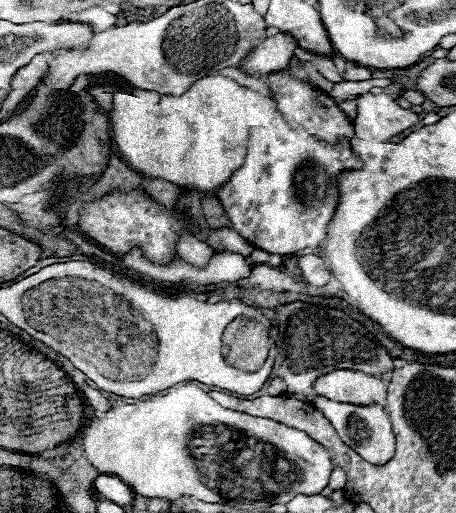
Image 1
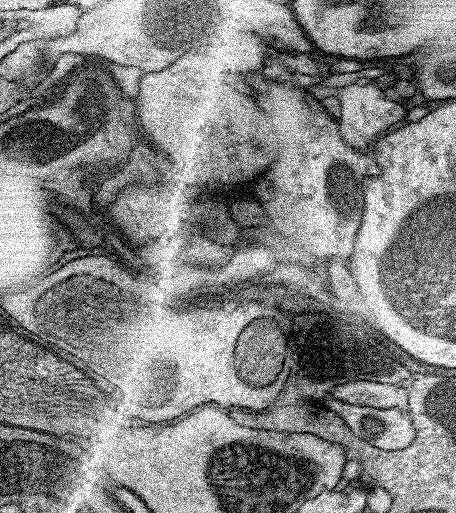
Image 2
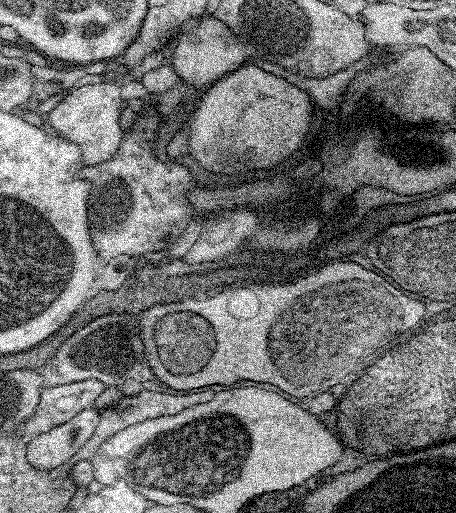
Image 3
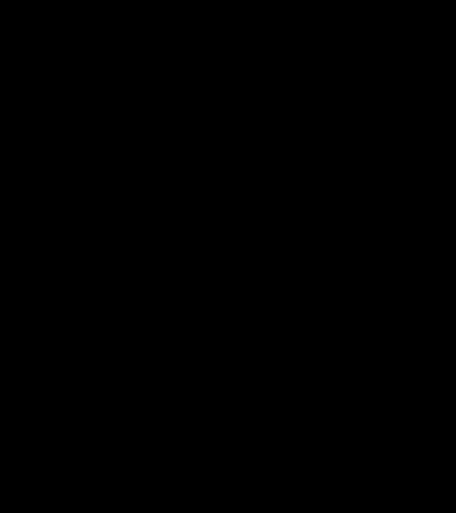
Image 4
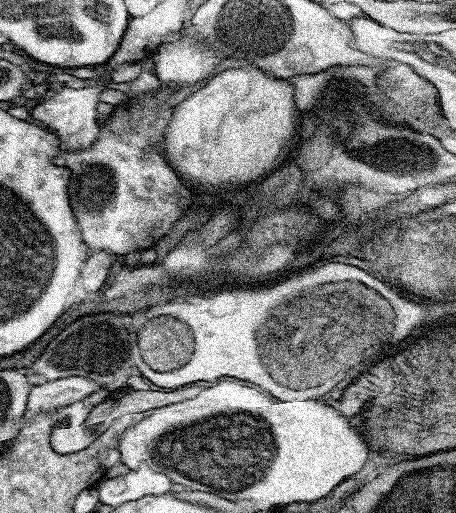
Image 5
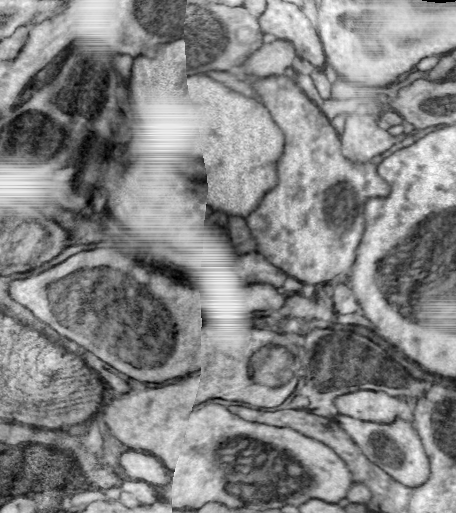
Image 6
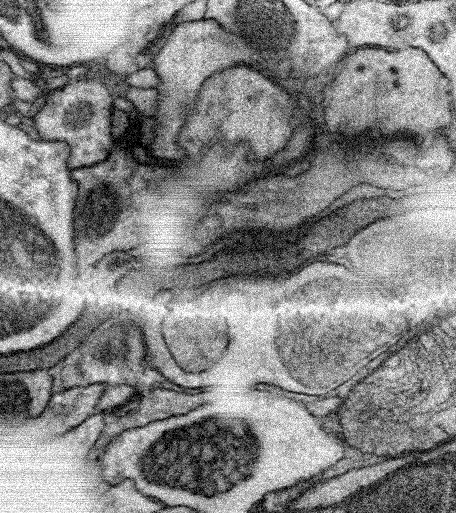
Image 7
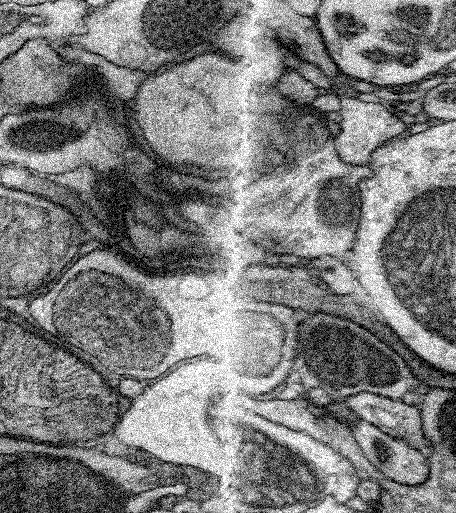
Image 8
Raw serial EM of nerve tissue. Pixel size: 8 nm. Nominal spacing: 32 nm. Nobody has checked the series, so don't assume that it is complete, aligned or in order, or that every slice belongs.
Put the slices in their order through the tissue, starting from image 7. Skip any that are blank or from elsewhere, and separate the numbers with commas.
7, 3, 8, 5, 2, 1, 6

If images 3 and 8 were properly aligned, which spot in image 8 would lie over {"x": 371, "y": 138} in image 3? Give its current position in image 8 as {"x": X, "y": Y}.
{"x": 84, "y": 124}

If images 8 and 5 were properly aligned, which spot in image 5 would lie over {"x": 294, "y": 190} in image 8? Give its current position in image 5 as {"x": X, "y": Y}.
{"x": 139, "y": 177}

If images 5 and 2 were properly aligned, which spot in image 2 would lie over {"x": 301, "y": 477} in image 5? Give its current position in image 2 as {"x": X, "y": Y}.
{"x": 181, "y": 500}

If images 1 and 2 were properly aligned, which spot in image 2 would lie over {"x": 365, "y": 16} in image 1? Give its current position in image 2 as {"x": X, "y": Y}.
{"x": 352, "y": 7}

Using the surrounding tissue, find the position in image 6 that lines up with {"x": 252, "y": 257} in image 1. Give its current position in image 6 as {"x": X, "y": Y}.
{"x": 284, "y": 286}

